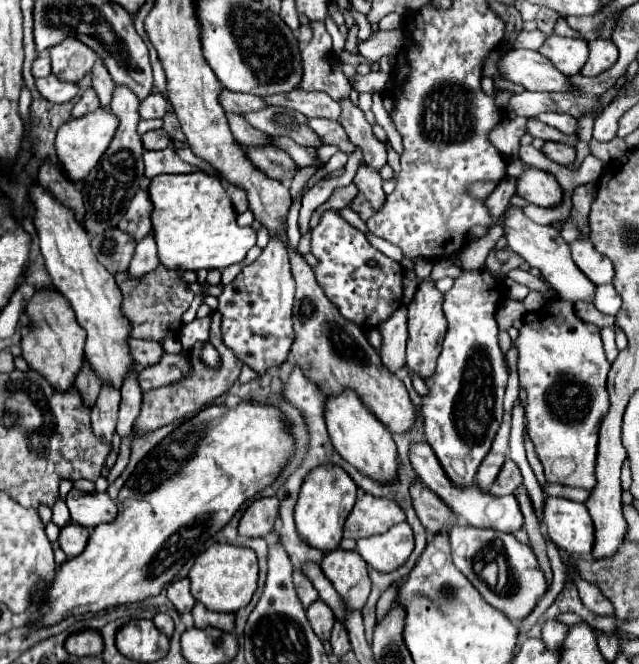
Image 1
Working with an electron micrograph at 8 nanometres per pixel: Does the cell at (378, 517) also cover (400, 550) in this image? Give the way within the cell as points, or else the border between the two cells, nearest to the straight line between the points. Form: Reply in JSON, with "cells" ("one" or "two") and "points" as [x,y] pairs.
{"cells":"two","points":[[357,542],[360,539],[386,533],[386,531],[395,527],[398,523],[403,523],[405,520]]}

